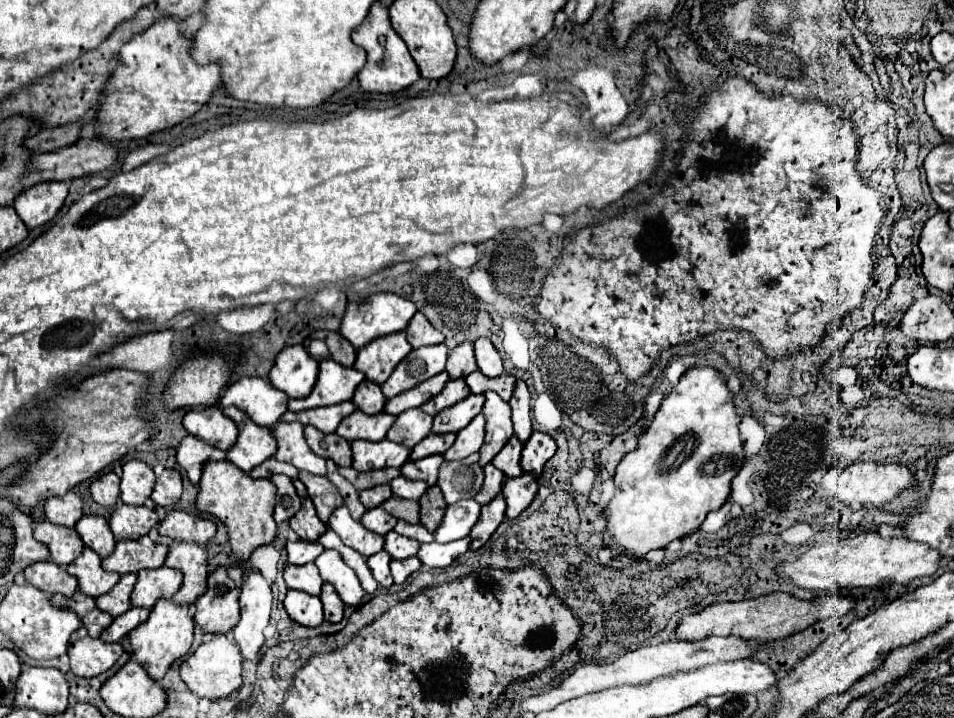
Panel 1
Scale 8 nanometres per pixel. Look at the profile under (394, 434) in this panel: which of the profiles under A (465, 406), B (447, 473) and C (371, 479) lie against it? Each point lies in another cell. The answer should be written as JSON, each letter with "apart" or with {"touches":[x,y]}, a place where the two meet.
{"A":{"touches":[431,424]},"B":"apart","C":"apart"}

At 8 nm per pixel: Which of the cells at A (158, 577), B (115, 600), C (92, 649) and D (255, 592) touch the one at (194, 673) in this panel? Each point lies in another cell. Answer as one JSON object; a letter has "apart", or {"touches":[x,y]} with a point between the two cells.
{"A":"apart","B":"apart","C":"apart","D":{"touches":[236,643]}}

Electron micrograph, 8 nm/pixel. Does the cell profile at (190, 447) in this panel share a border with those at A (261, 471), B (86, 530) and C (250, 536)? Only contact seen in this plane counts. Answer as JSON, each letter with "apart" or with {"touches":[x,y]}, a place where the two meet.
{"A":"apart","B":"apart","C":{"touches":[207,464]}}

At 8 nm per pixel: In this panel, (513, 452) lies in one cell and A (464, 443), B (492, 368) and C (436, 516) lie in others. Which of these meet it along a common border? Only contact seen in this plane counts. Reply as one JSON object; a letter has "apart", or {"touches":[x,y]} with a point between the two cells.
{"A":"apart","B":"apart","C":"apart"}

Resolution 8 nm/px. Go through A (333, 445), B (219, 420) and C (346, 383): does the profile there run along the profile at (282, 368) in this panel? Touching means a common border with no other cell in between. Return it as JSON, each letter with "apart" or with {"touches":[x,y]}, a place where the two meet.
{"A":"apart","B":"apart","C":{"touches":[312,388]}}

